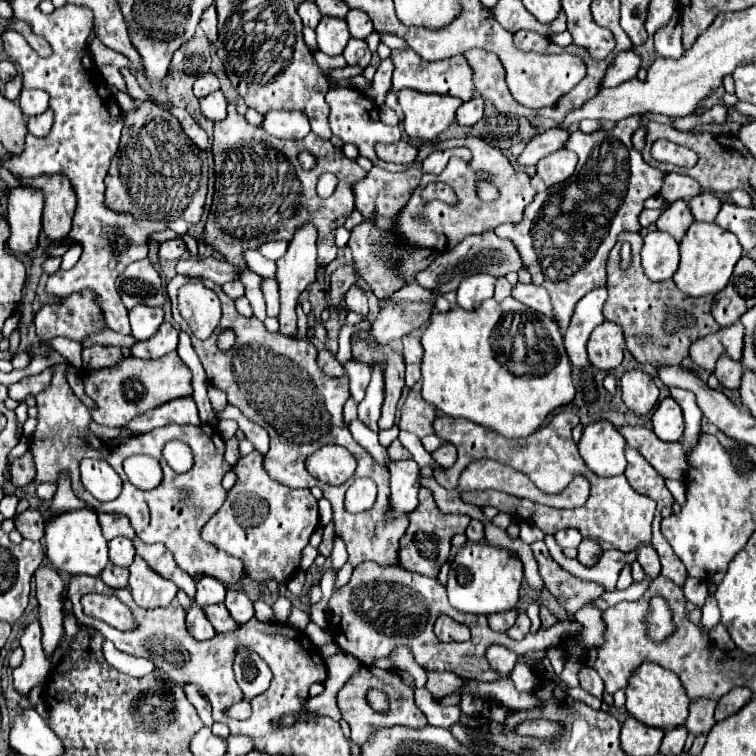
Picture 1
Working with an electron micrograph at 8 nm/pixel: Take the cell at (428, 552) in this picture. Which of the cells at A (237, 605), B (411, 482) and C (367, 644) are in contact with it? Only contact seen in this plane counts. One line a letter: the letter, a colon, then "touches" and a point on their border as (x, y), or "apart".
A: apart
B: touches (418, 500)
C: touches (415, 572)

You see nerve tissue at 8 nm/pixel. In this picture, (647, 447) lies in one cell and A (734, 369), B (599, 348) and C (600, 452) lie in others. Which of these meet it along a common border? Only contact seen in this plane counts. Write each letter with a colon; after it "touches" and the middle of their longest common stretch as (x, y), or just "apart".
A: apart
B: apart
C: touches (621, 435)

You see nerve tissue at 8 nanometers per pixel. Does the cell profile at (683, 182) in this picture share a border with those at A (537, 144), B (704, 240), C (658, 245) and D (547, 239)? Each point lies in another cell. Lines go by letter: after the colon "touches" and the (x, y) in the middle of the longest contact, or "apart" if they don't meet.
A: apart
B: apart
C: apart
D: touches (662, 182)

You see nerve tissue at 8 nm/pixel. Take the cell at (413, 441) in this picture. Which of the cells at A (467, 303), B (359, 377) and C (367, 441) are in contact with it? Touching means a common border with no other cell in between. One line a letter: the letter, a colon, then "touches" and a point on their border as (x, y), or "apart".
A: apart
B: apart
C: apart

